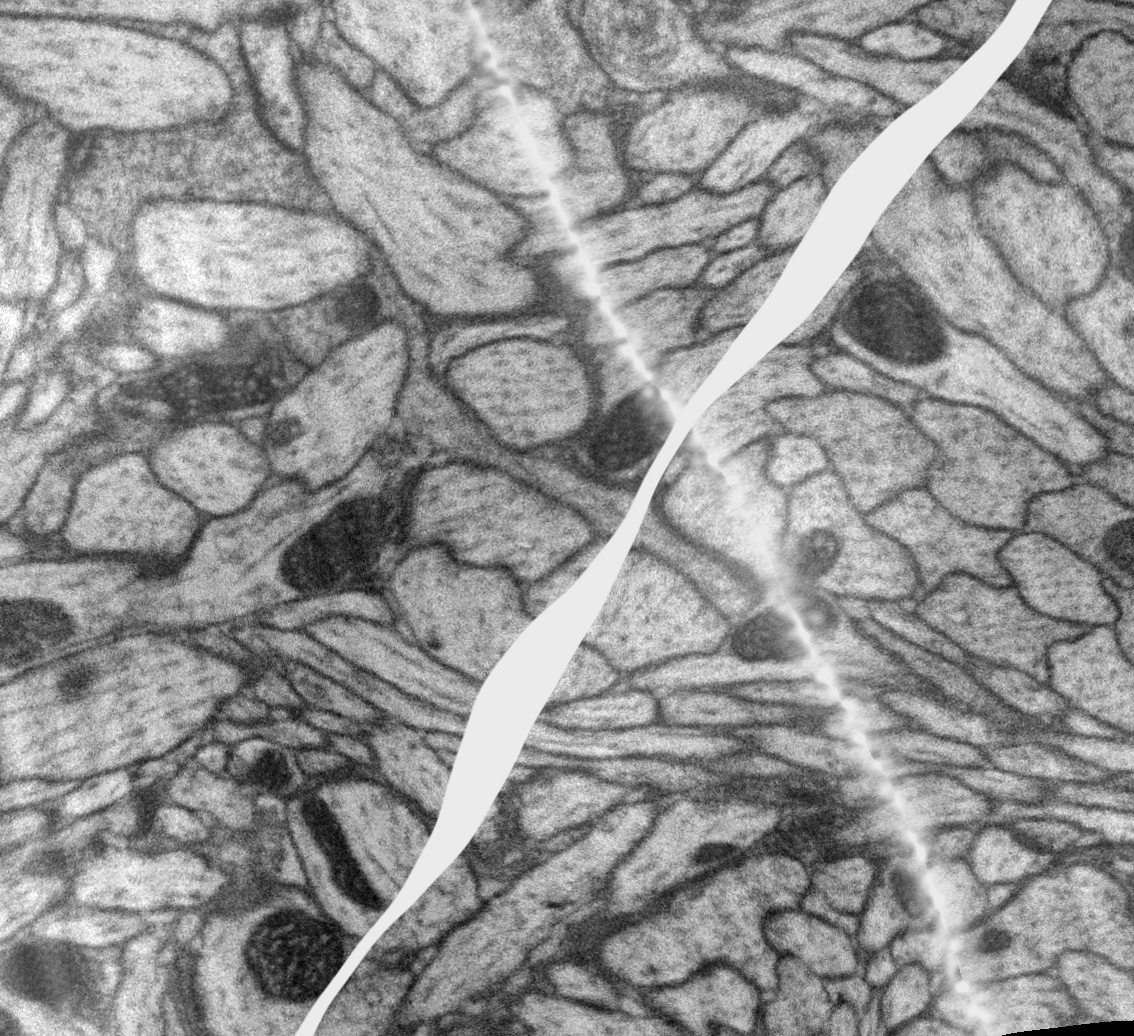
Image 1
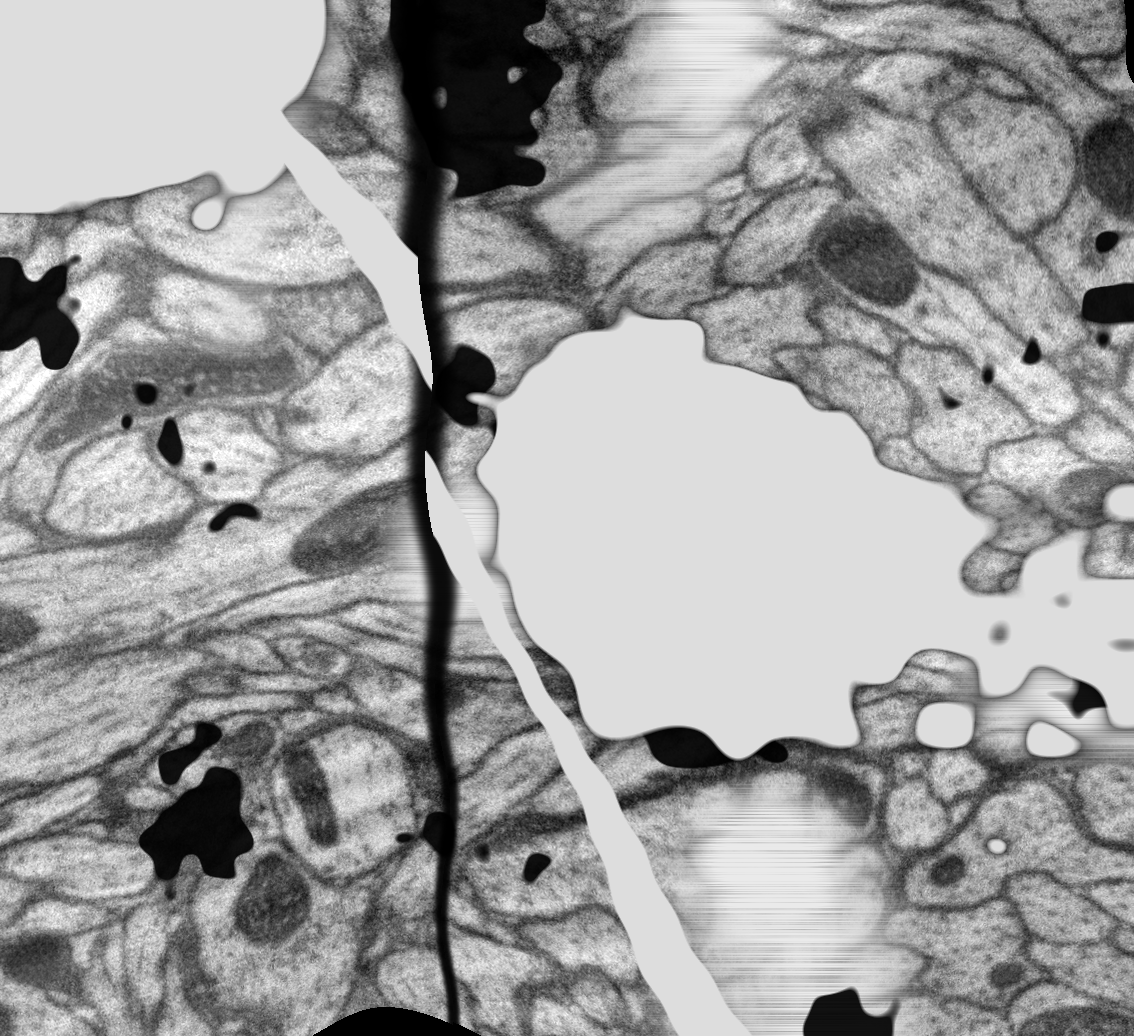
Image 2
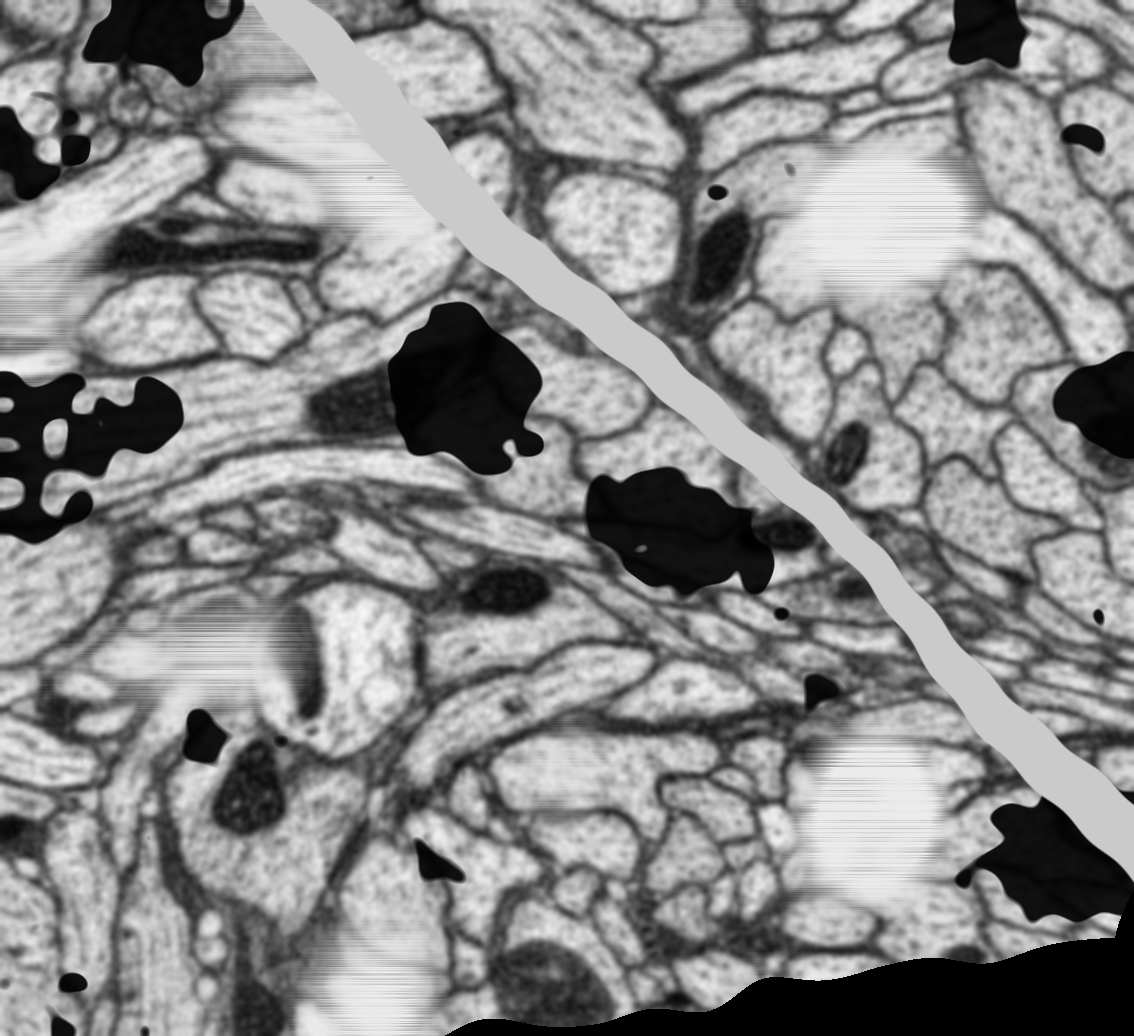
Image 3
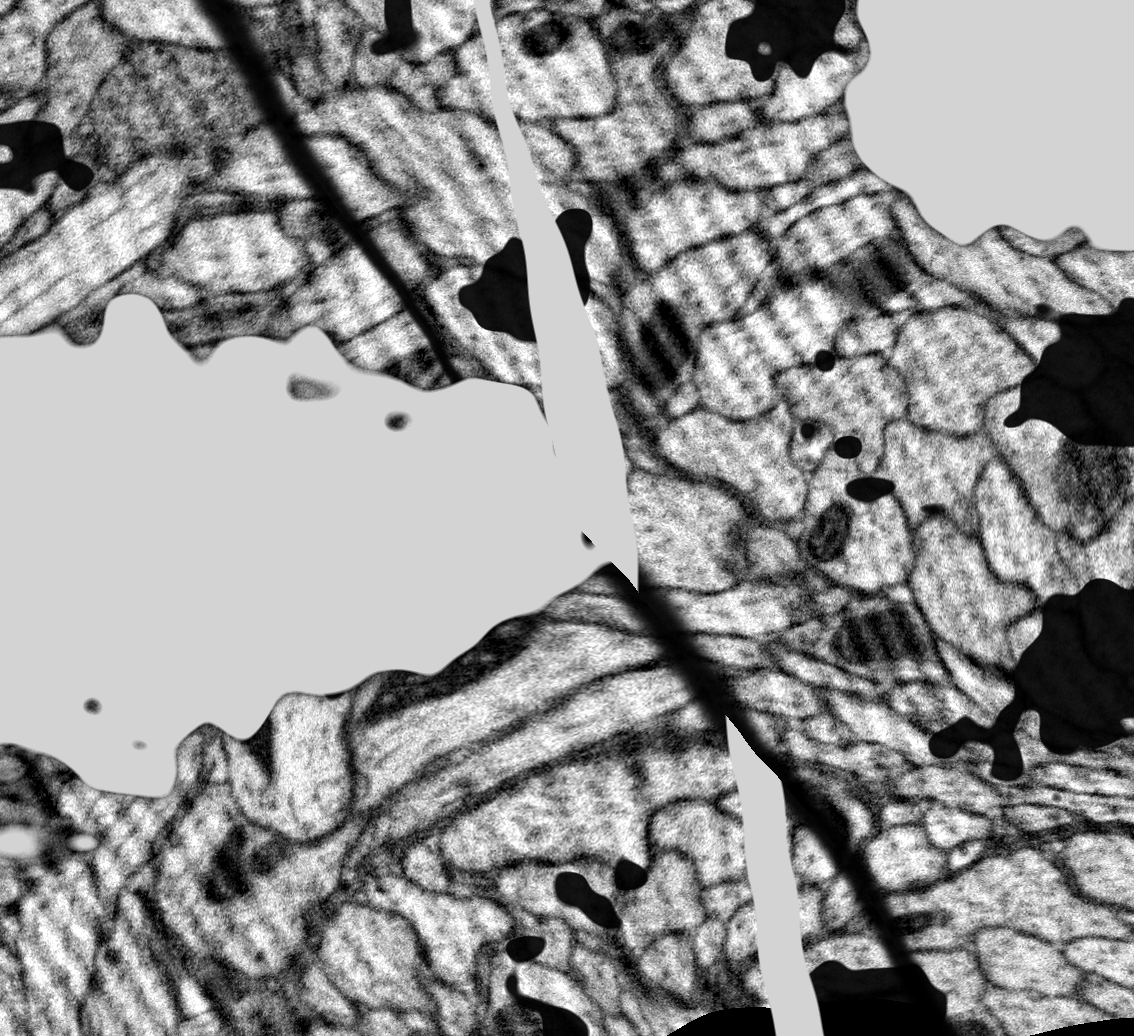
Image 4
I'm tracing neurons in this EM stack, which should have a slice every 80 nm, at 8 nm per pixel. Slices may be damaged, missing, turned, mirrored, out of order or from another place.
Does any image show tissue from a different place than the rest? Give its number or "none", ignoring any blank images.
none

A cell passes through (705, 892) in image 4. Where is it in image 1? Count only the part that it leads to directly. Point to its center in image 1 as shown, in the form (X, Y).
(856, 991)

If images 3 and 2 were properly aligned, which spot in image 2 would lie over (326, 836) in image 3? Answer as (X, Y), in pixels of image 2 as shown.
(347, 931)

